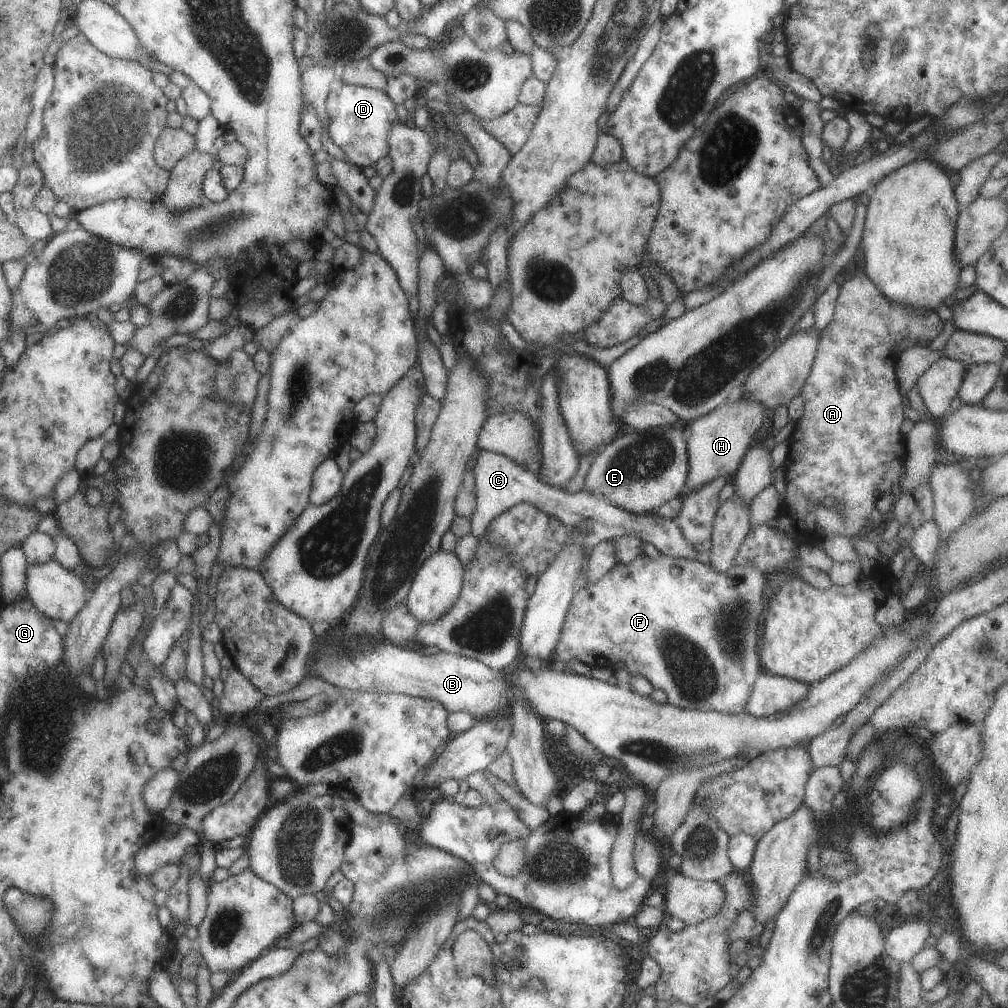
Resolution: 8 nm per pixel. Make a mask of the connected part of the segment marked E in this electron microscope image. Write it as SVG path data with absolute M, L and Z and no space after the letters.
M683 425L661 427L659 430L634 431L623 430L607 446L604 446L596 455L587 470L583 490L595 497L602 497L613 507L624 512L643 515L659 508L665 502L676 498L685 488L687 478L687 446Z

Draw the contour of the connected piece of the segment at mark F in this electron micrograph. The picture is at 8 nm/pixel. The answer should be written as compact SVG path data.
M639 554L629 564L616 563L599 580L595 580L589 586L580 587L573 594L557 643L553 648L553 656L557 661L566 662L575 659L589 667L606 667L613 671L618 667L625 668L629 675L639 674L639 676L643 676L653 686L653 689L661 689L666 695L666 703L677 708L697 708L697 710L707 710L707 712L741 714L744 712L743 701L748 698L752 685L760 676L757 638L759 638L759 614L765 606L763 577L761 570L757 570L753 566L743 566L743 564L735 564L725 572L717 572L717 570L713 570L713 568L709 568L709 566L703 565L694 559L669 558L669 556L663 556L663 554L659 554L657 558L650 558L647 555Z

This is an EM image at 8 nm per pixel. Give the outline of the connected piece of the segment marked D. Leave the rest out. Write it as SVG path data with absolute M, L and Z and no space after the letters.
M358 85L331 88L325 98L327 132L331 142L342 151L349 165L363 170L387 155L389 130L398 123L395 105L383 91Z

